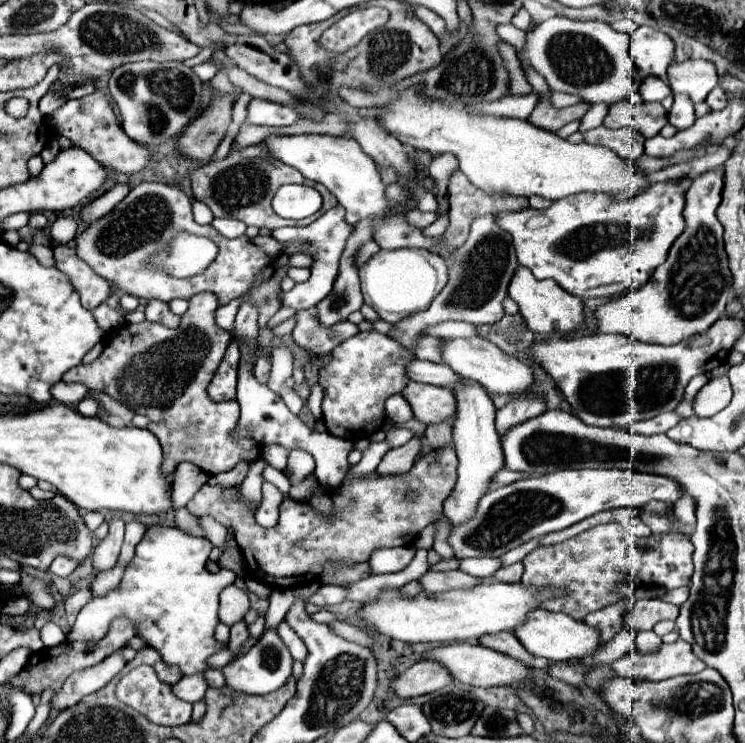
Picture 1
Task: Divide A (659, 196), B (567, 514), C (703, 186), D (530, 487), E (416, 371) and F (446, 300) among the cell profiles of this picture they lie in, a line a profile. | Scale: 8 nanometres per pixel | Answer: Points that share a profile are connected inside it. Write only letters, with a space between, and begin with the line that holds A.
A
B D
C
E
F

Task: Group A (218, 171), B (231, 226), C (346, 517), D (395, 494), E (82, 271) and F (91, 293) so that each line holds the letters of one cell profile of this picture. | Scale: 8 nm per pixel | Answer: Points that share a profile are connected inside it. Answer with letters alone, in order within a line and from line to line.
A
B
C D
E F

